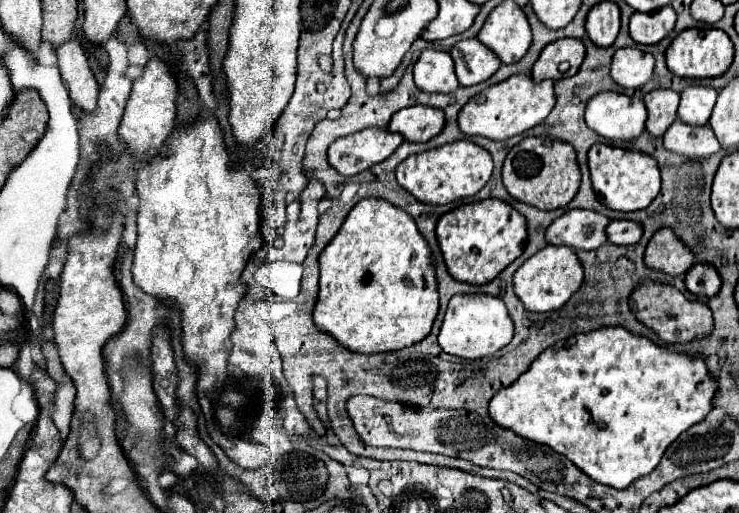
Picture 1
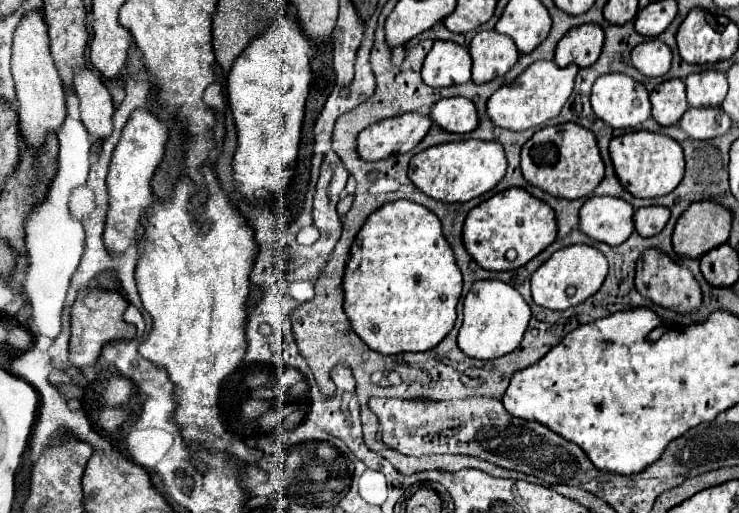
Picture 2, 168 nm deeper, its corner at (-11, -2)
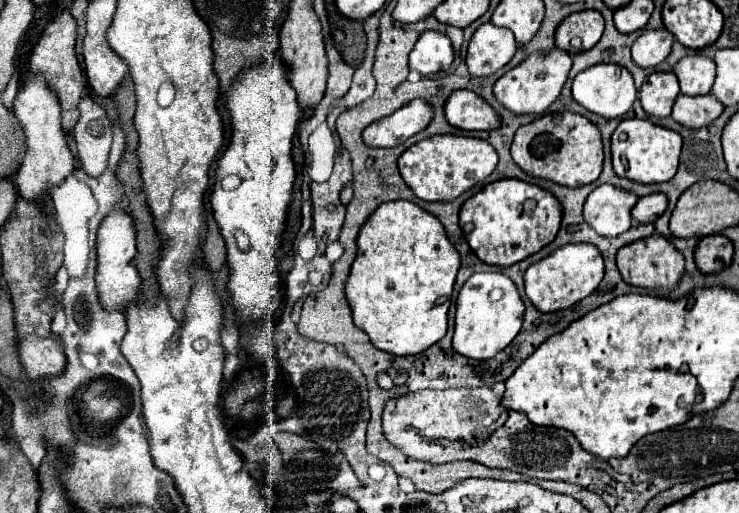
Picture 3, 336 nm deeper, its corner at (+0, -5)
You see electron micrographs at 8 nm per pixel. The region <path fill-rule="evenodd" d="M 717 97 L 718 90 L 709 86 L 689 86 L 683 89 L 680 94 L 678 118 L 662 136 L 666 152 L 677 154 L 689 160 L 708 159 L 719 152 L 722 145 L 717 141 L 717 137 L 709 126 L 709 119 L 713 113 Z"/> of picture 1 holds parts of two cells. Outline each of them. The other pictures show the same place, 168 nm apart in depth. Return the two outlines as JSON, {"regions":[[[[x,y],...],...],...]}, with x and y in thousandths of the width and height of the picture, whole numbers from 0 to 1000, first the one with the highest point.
{"regions":[[[[932,168],[920,183],[917,230],[938,248],[959,246],[959,232],[965,220],[972,189],[972,175],[965,170]]],[[[916,230],[896,265],[901,296],[932,312],[958,310],[977,288],[961,246],[938,248]]]]}

